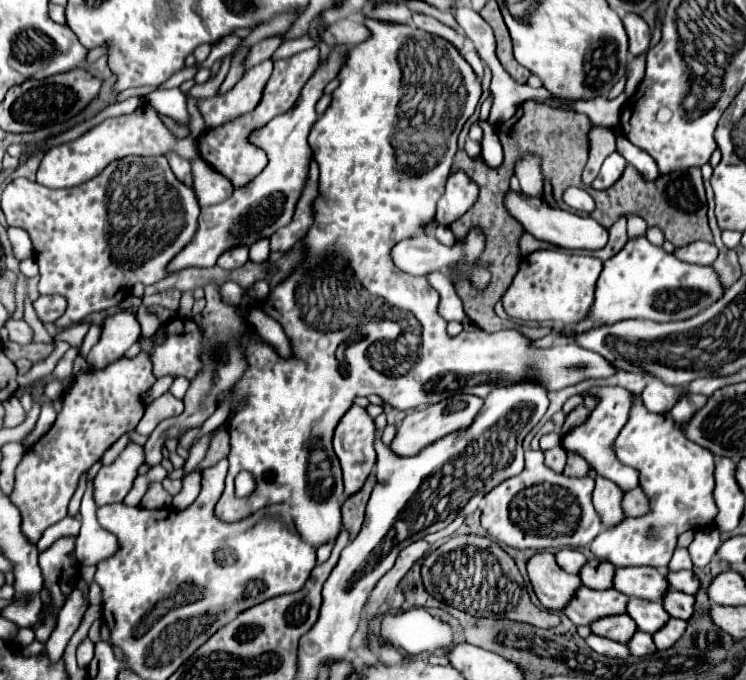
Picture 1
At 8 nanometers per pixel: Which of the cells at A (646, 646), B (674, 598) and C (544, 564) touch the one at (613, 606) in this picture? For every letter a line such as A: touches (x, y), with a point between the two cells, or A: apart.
A: apart
B: apart
C: touches (572, 598)

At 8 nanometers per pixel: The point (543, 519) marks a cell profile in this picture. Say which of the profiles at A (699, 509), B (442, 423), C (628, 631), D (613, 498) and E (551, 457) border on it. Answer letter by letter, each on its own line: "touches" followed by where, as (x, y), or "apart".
A: touches (595, 538)
B: apart
C: apart
D: touches (594, 507)
E: touches (548, 467)

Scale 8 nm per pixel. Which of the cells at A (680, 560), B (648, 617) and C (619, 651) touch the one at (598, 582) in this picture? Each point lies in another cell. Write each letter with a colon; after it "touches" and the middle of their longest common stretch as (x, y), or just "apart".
A: apart
B: apart
C: apart

